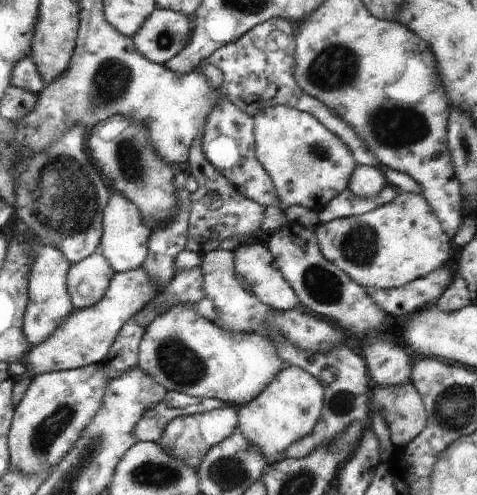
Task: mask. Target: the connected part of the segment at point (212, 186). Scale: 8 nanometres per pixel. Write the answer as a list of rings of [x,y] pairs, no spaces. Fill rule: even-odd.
[[[202,138],[196,141],[189,153],[189,174],[198,183],[196,192],[191,193],[190,231],[187,233],[187,249],[197,255],[204,256],[211,250],[231,236],[246,236],[241,242],[244,243],[248,237],[259,237],[261,231],[256,235],[249,235],[260,228],[260,222],[264,216],[264,207],[246,198],[240,191],[229,183],[229,180],[220,174],[210,161],[205,157],[202,150]]]

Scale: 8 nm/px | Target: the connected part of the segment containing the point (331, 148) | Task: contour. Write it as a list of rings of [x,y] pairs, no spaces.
[[[286,105],[262,107],[255,119],[255,153],[264,170],[271,175],[279,197],[279,207],[304,207],[313,211],[326,208],[343,190],[348,189],[358,162],[346,143],[315,117]]]

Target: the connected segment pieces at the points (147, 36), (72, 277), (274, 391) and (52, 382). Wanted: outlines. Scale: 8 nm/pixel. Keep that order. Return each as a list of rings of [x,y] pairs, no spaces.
[[[160,7],[144,21],[134,41],[144,58],[163,65],[186,48],[190,30],[188,16]]]
[[[101,248],[83,261],[73,263],[67,274],[67,290],[75,308],[83,309],[100,302],[114,273]]]
[[[286,366],[254,401],[238,407],[238,428],[260,447],[270,466],[284,460],[287,448],[314,430],[322,416],[324,400],[326,388],[315,375],[300,367]]]
[[[96,364],[34,376],[15,406],[9,441],[9,470],[36,477],[58,465],[102,408],[112,380],[107,373],[105,364]]]

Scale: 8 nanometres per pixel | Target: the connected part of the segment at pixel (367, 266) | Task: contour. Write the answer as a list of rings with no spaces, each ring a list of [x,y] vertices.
[[[400,193],[392,202],[380,205],[363,215],[320,223],[315,232],[323,255],[342,269],[356,284],[365,288],[402,288],[409,282],[426,277],[436,268],[440,269],[440,266],[446,264],[454,254],[443,223],[436,218],[427,199],[420,193]]]

